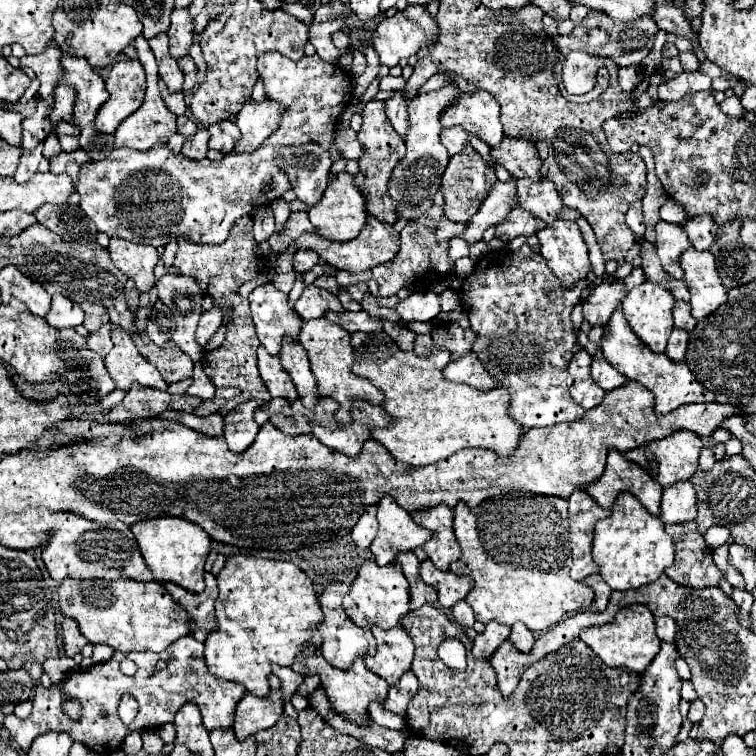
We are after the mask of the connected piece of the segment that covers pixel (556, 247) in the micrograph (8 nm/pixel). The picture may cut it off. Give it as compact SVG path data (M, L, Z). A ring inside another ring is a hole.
M560 219L556 225L540 229L536 235L540 241L540 255L560 279L562 287L572 287L578 279L588 275L588 247L576 221Z

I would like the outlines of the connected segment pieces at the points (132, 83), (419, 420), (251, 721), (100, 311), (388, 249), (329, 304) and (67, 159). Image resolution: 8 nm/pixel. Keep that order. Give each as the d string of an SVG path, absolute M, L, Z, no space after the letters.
M120 59L112 65L106 79L110 99L98 109L95 128L103 134L114 134L116 127L130 117L144 101L146 75L136 59Z
M352 333L354 347L352 373L368 379L384 393L382 409L388 413L388 427L372 429L372 439L380 441L396 459L422 467L438 463L460 449L484 447L500 455L512 455L518 445L522 427L508 417L508 391L496 387L492 391L476 391L468 385L444 381L442 369L450 363L450 353L444 349L430 349L430 355L416 355L404 351L388 333Z
M270 675L270 695L254 697L246 693L238 701L232 725L236 739L244 741L248 735L272 727L282 711L284 711L284 701L280 697L280 679L276 675Z
M82 303L80 305L82 311L86 313L86 319L84 319L84 327L94 333L98 331L102 325L106 325L110 319L108 319L108 311L102 307L102 305L94 305L94 303Z
M367 215L366 224L362 227L360 235L348 243L332 243L332 241L322 239L316 233L304 233L302 237L296 239L296 245L298 245L298 249L314 251L320 259L324 259L328 265L334 265L336 269L348 269L348 271L356 273L362 269L372 269L372 265L390 261L396 255L396 249L400 245L400 233L396 233L396 229L390 223Z
M312 283L312 285L306 285L300 299L294 303L294 309L302 319L316 319L316 317L324 315L328 309L342 311L342 305L336 295L320 289Z
M76 149L72 153L58 153L50 159L50 173L68 173L76 183L80 165L88 161L88 153L84 149Z

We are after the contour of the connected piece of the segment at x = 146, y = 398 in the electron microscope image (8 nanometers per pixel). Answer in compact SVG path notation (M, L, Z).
M132 383L132 387L126 391L126 397L122 399L122 403L114 405L108 411L108 419L114 423L130 423L134 419L152 419L166 409L192 413L194 407L200 405L200 401L202 399L198 399L198 397L170 395L166 391L158 391L158 389L150 389L150 387Z

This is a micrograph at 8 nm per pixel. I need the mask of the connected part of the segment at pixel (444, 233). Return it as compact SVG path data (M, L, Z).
M444 215L438 223L436 235L438 235L438 239L450 239L450 237L456 237L460 233L460 229L464 229L464 223L454 223Z

